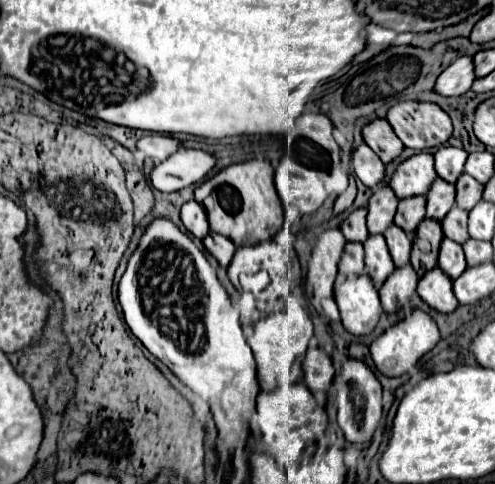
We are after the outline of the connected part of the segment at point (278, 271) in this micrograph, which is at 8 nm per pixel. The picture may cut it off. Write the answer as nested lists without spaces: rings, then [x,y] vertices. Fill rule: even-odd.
[[[266,240],[254,246],[238,246],[228,266],[228,276],[236,288],[240,288],[240,274],[252,274],[258,270],[268,270],[270,280],[288,280],[286,266],[286,250],[276,240]]]

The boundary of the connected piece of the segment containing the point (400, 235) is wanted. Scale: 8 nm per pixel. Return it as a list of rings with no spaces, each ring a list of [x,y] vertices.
[[[390,224],[390,228],[384,232],[384,238],[386,238],[386,244],[388,244],[394,264],[396,266],[408,264],[412,240],[406,236],[406,232],[402,232],[402,228],[398,228],[396,224]]]

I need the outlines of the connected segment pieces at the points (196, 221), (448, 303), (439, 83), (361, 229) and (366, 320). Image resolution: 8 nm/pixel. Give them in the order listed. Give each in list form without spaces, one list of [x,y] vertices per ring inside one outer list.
[[[188,200],[188,202],[182,206],[180,218],[182,218],[186,230],[192,232],[192,234],[198,236],[198,238],[204,238],[204,236],[208,234],[208,230],[210,230],[206,210],[202,210],[202,204],[198,204],[196,200]]]
[[[432,268],[418,280],[418,296],[438,312],[452,312],[458,306],[458,300],[452,294],[452,278],[446,276],[440,268]]]
[[[470,56],[456,58],[436,80],[434,90],[442,96],[462,96],[470,90],[474,80],[474,62]]]
[[[356,208],[352,210],[340,224],[342,234],[346,236],[346,240],[356,240],[356,242],[364,242],[368,238],[368,230],[366,230],[366,208]]]
[[[368,274],[354,276],[354,280],[336,280],[334,300],[340,312],[340,322],[348,332],[362,336],[374,330],[382,306]]]

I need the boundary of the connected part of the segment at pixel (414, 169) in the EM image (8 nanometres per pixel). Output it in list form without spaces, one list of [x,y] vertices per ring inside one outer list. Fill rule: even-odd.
[[[418,152],[408,160],[400,162],[394,174],[390,176],[390,188],[398,198],[426,194],[430,190],[432,180],[436,178],[434,158],[428,152]]]

